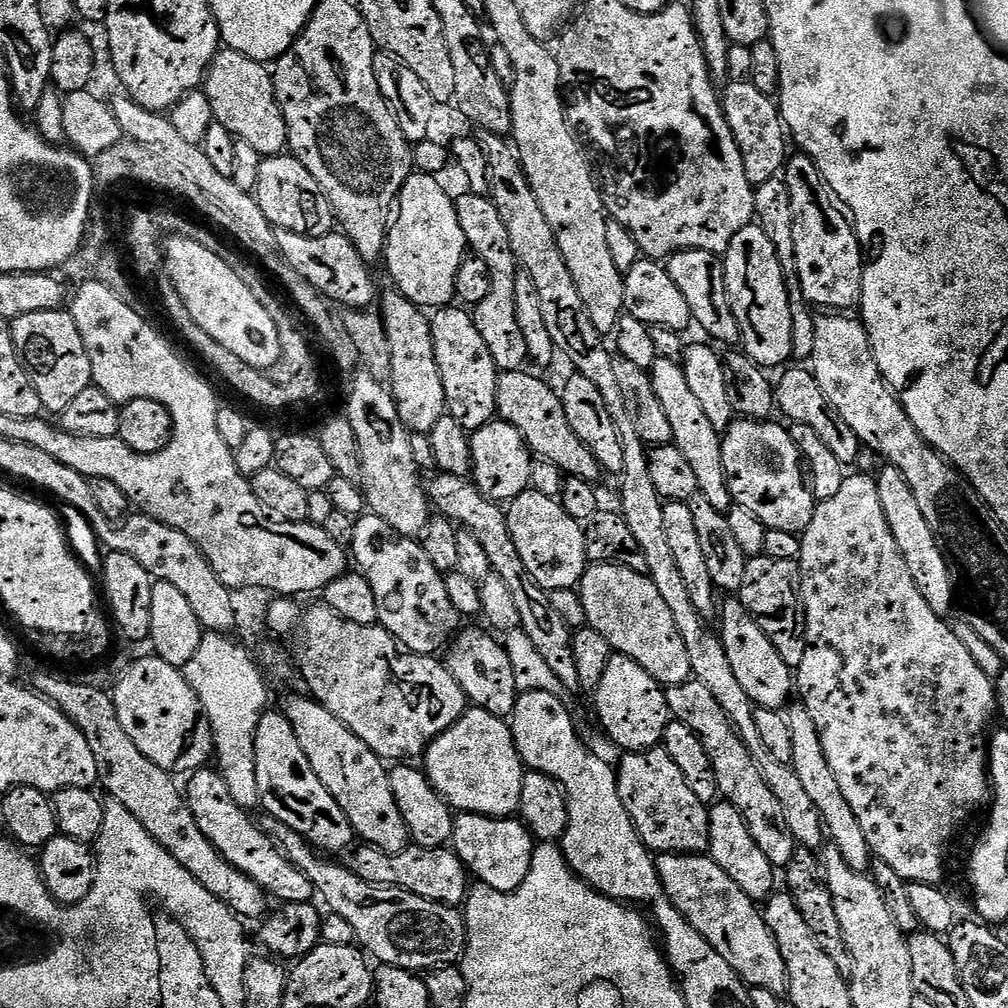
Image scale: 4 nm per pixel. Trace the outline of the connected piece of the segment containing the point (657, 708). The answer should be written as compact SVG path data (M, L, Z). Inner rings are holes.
M613 654L594 693L596 716L620 750L643 752L657 747L670 719L668 693L661 684L629 657Z

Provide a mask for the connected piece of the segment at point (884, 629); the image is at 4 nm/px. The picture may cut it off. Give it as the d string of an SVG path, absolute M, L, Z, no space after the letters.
M845 475L842 490L838 490L834 498L826 498L817 503L814 518L810 518L810 526L800 536L798 563L802 577L800 593L804 599L804 625L808 643L802 658L794 668L794 688L798 693L799 703L809 711L814 725L817 726L826 762L830 762L830 770L834 770L834 778L838 778L838 787L846 797L846 802L850 802L850 810L854 810L862 826L862 834L866 834L866 842L870 842L873 857L879 863L881 860L894 875L901 876L908 884L939 885L944 876L944 859L948 856L948 843L952 840L952 831L955 830L956 823L966 819L968 812L974 811L990 796L988 727L991 726L992 719L995 721L998 716L993 677L984 673L983 666L972 657L971 650L952 633L949 621L934 614L926 598L922 598L914 578L910 578L906 558L902 558L902 550L898 550L898 542L894 542L890 522L886 520L886 510L882 508L882 498L878 496L878 486L871 475Z

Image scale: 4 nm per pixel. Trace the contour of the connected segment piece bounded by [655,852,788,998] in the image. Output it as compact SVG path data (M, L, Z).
M666 852L655 857L656 872L668 901L683 914L730 962L730 966L740 975L745 985L770 990L774 995L784 998L788 995L788 975L786 962L776 945L776 939L766 926L761 909L734 883L734 878L718 866L707 854L685 854Z

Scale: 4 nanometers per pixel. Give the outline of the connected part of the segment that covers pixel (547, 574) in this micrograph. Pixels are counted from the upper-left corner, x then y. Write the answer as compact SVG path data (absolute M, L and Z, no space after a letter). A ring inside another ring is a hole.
M535 490L518 494L518 498L511 500L506 515L510 538L514 538L518 558L522 558L529 578L547 593L575 589L590 565L581 521L570 518L559 499Z

